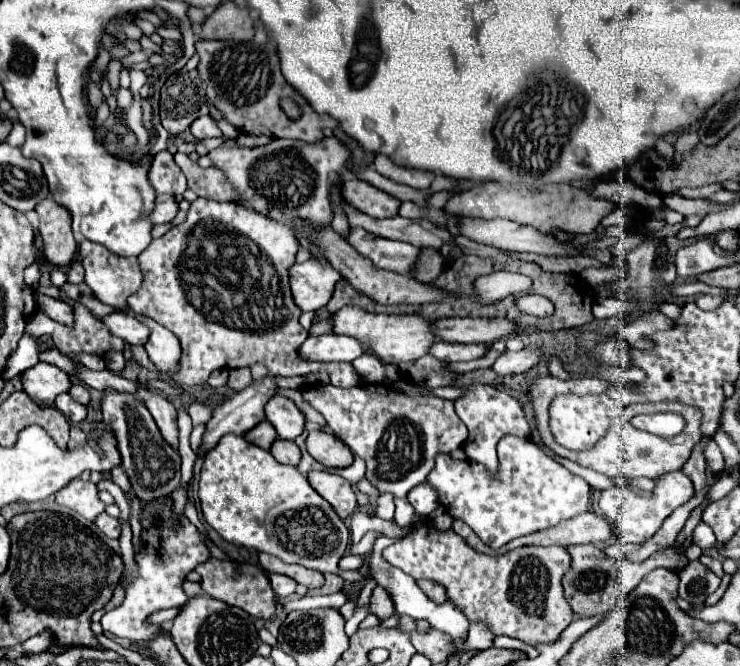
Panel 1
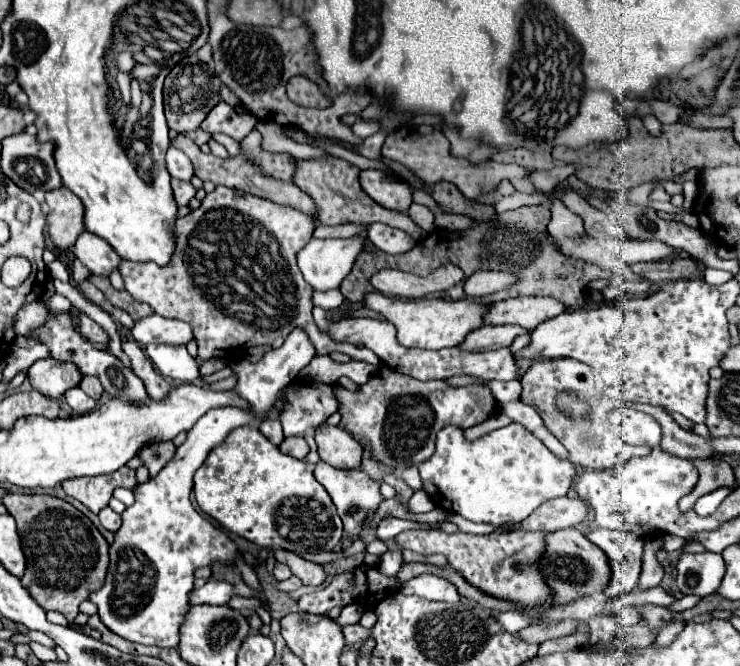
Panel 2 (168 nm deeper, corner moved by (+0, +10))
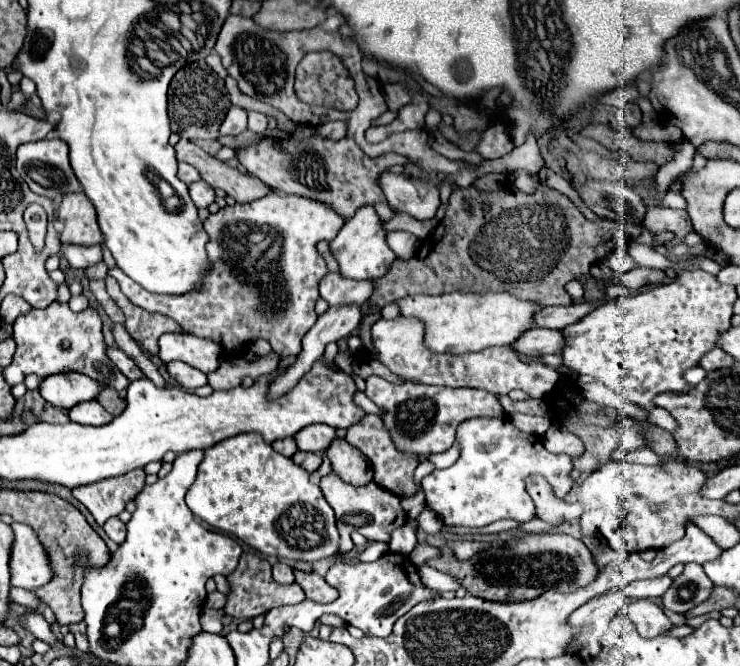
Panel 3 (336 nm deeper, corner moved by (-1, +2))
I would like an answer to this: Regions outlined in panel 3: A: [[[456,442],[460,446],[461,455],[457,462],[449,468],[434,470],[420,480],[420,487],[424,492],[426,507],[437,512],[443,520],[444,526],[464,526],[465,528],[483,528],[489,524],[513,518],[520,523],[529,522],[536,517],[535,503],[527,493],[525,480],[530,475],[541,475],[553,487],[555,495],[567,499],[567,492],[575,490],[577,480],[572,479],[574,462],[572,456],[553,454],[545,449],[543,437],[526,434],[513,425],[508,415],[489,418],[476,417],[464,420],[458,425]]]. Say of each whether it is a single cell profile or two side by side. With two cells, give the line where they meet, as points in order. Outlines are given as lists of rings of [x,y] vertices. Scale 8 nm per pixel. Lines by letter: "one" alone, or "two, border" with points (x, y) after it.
A: one

